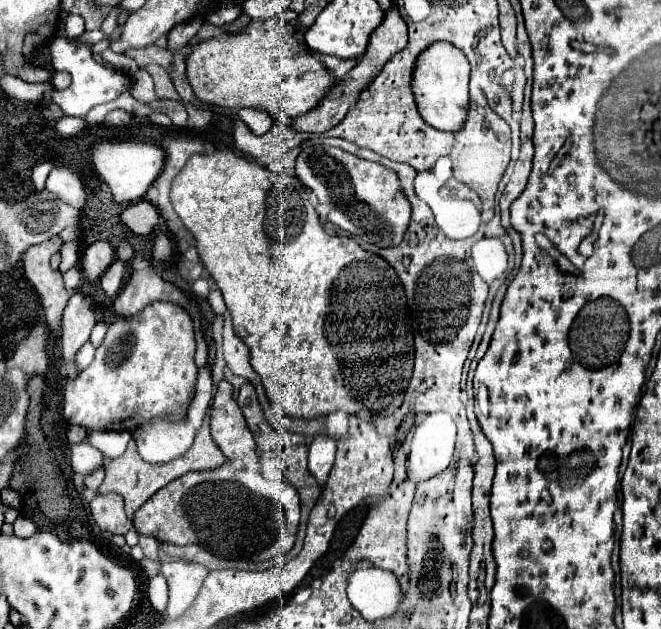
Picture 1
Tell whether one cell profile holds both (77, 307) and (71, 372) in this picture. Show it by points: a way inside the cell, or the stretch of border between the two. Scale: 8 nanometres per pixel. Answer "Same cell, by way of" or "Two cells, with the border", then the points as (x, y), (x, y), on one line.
Same cell, by way of (70, 367)

